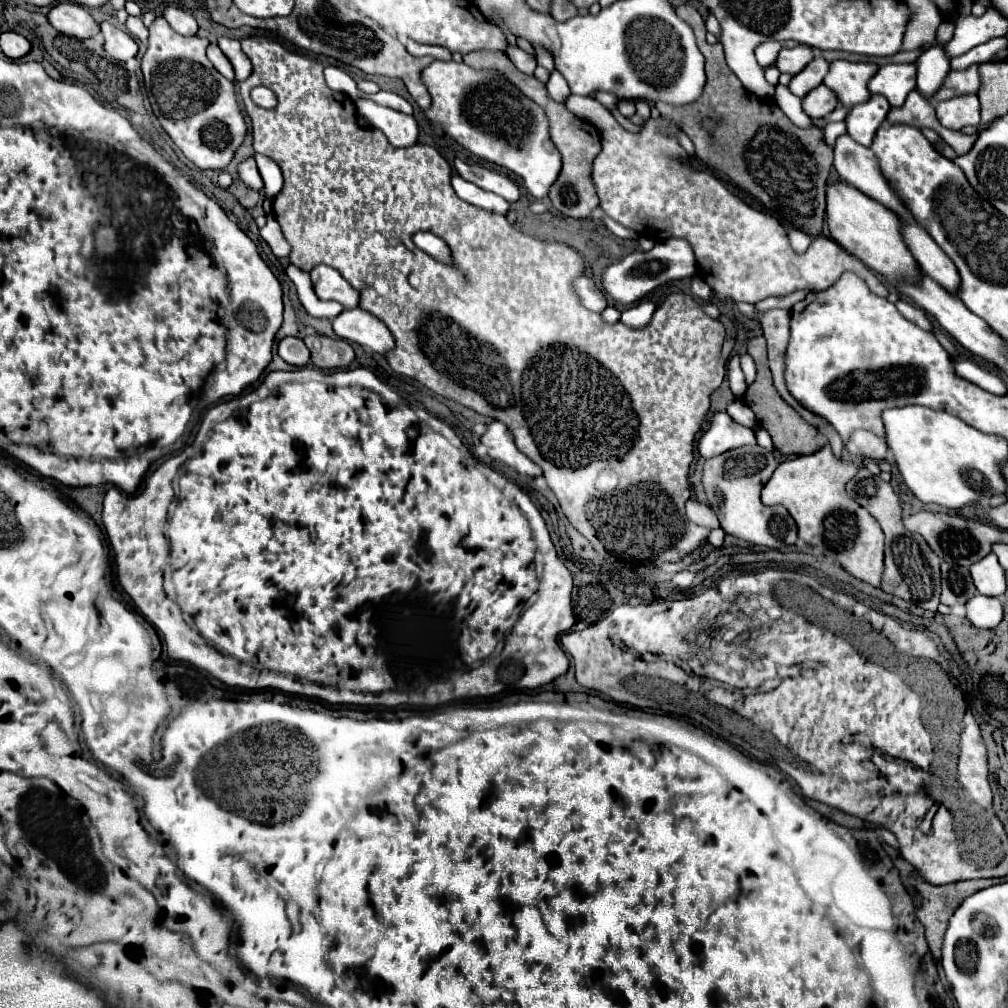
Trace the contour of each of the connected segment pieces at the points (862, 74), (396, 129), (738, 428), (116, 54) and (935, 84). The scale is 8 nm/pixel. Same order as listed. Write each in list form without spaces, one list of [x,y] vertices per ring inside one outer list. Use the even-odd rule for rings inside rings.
[[[832,61],[824,83],[836,91],[844,107],[854,107],[868,101],[868,81],[878,71],[876,63],[852,63],[852,61]]]
[[[368,99],[356,101],[356,111],[364,115],[376,129],[380,129],[394,147],[410,147],[418,141],[418,123],[412,115],[382,107]]]
[[[720,411],[712,415],[708,429],[702,433],[698,441],[698,451],[704,459],[710,459],[730,449],[754,443],[756,443],[754,431],[736,423],[726,411]]]
[[[102,23],[102,33],[104,33],[104,49],[108,51],[110,57],[118,59],[118,61],[128,61],[130,57],[134,57],[138,53],[138,45],[136,41],[122,29],[110,25],[110,23]]]
[[[944,45],[930,47],[918,61],[918,91],[932,97],[950,71],[950,57],[946,57]]]

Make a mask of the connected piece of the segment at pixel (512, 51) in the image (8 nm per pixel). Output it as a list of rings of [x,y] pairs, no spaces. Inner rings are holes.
[[[508,45],[506,47],[506,55],[512,59],[512,63],[526,75],[532,75],[534,69],[536,69],[536,59],[534,55],[526,53],[524,49],[520,49],[518,45]]]

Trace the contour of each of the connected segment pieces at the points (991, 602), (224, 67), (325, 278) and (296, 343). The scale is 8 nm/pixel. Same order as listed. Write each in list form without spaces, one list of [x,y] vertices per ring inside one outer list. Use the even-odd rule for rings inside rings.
[[[974,595],[966,603],[966,617],[980,629],[994,629],[1004,617],[1004,605],[998,597]]]
[[[208,45],[208,59],[212,61],[212,65],[214,65],[226,79],[234,81],[234,69],[232,69],[228,57],[220,51],[218,45]]]
[[[316,265],[312,271],[312,285],[320,299],[332,299],[342,303],[346,309],[358,307],[358,291],[350,289],[350,283],[332,267]]]
[[[284,337],[284,339],[278,343],[278,355],[280,355],[286,363],[298,365],[298,367],[302,367],[302,365],[306,365],[306,363],[310,361],[310,353],[308,353],[304,341],[298,339],[298,337]]]

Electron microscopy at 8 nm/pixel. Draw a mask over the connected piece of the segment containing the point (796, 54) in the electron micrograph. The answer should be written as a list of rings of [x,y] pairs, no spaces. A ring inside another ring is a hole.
[[[796,45],[792,49],[782,49],[778,55],[778,61],[776,61],[776,67],[782,73],[796,75],[814,59],[814,55],[816,55],[816,51],[810,49],[808,45]]]

